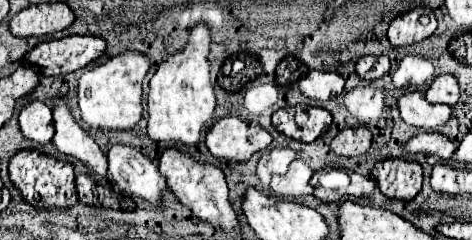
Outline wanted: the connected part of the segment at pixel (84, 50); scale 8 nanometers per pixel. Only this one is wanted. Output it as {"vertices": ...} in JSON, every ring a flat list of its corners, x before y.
{"vertices":[[70,35,64,39,50,39,38,43,26,53,26,63,36,67,42,75,66,75,86,67,98,59,106,49,106,41,86,35]]}

